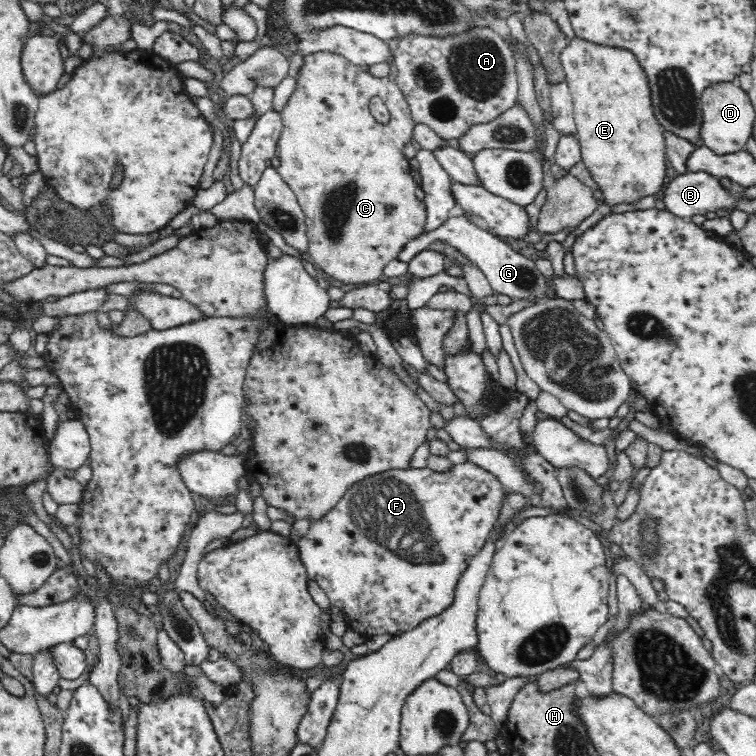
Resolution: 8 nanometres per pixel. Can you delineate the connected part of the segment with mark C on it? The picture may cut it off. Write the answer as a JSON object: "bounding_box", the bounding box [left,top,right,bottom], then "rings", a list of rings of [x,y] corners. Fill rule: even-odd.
{"bounding_box":[276,52,428,283],"rings":[[[325,52],[312,54],[312,56],[306,56],[304,68],[302,68],[300,78],[298,78],[298,88],[296,88],[296,92],[292,94],[292,99],[290,99],[288,104],[280,111],[280,114],[283,120],[283,127],[280,131],[276,146],[276,155],[280,158],[280,166],[278,166],[277,171],[280,178],[292,191],[302,212],[305,214],[308,238],[310,241],[310,260],[312,260],[321,272],[342,282],[366,283],[378,278],[383,274],[382,270],[384,266],[386,266],[390,260],[397,258],[406,244],[410,244],[410,242],[416,240],[420,234],[424,234],[424,228],[426,228],[426,222],[428,220],[428,205],[426,205],[424,199],[420,200],[414,193],[417,185],[412,178],[413,170],[410,168],[409,159],[406,158],[403,151],[404,144],[412,138],[411,133],[414,124],[403,92],[399,89],[395,81],[388,79],[388,77],[378,78],[368,73],[368,70],[365,68],[354,66],[343,56],[326,54]],[[372,98],[378,98],[378,100],[382,100],[382,102],[386,104],[386,108],[388,108],[390,112],[390,123],[382,125],[374,120],[374,117],[372,117],[368,109],[368,104],[370,104]]]}

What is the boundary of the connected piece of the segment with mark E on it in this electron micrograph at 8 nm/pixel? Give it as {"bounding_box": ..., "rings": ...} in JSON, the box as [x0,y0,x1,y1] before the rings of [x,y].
{"bounding_box":[560,37,668,252],"rings":[[[573,37],[570,38],[568,46],[562,50],[560,58],[573,102],[573,121],[575,122],[575,133],[581,146],[581,160],[588,170],[590,180],[598,186],[595,194],[602,200],[594,214],[590,218],[586,218],[562,242],[566,251],[571,252],[576,240],[588,232],[592,226],[596,226],[602,218],[614,214],[614,208],[634,206],[634,204],[640,204],[644,198],[662,193],[666,186],[668,166],[666,166],[665,129],[655,117],[646,75],[640,65],[636,64],[634,56],[625,50],[602,48]]]}

